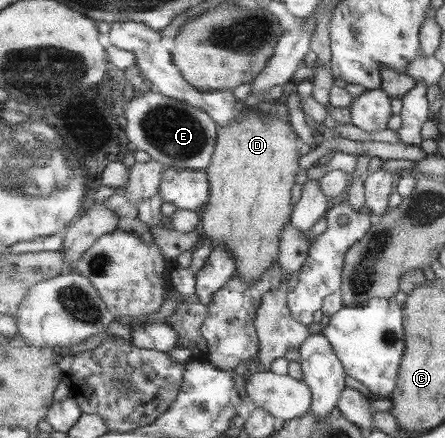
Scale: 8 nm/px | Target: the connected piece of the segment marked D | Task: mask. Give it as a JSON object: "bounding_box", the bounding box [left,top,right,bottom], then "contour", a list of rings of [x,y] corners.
{"bounding_box":[201,109,300,285],"contour":[[[250,109],[244,114],[242,120],[238,122],[232,122],[230,126],[226,128],[220,128],[217,139],[216,152],[212,159],[212,163],[207,167],[206,172],[210,182],[210,197],[207,204],[202,210],[202,223],[201,231],[207,236],[207,241],[217,247],[225,247],[236,260],[237,275],[243,279],[244,283],[249,285],[256,285],[262,278],[268,269],[270,269],[275,263],[279,261],[279,255],[281,254],[281,241],[283,240],[283,231],[291,223],[291,217],[294,207],[292,207],[292,191],[294,191],[294,185],[296,185],[296,177],[298,177],[298,170],[300,169],[300,140],[296,137],[296,133],[290,125],[290,121],[282,120],[276,116],[264,116],[255,109]]]}

